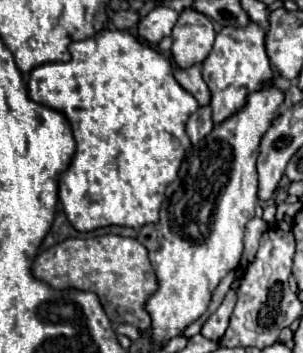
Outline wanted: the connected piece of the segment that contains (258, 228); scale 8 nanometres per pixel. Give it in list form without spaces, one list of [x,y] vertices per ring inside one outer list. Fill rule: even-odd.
[[[263,218],[249,220],[249,224],[245,228],[245,250],[243,250],[243,258],[241,258],[241,268],[245,268],[255,258],[255,252],[257,252],[257,246],[259,246],[259,238],[261,238],[261,234],[265,230],[267,230],[267,224],[265,224]]]

